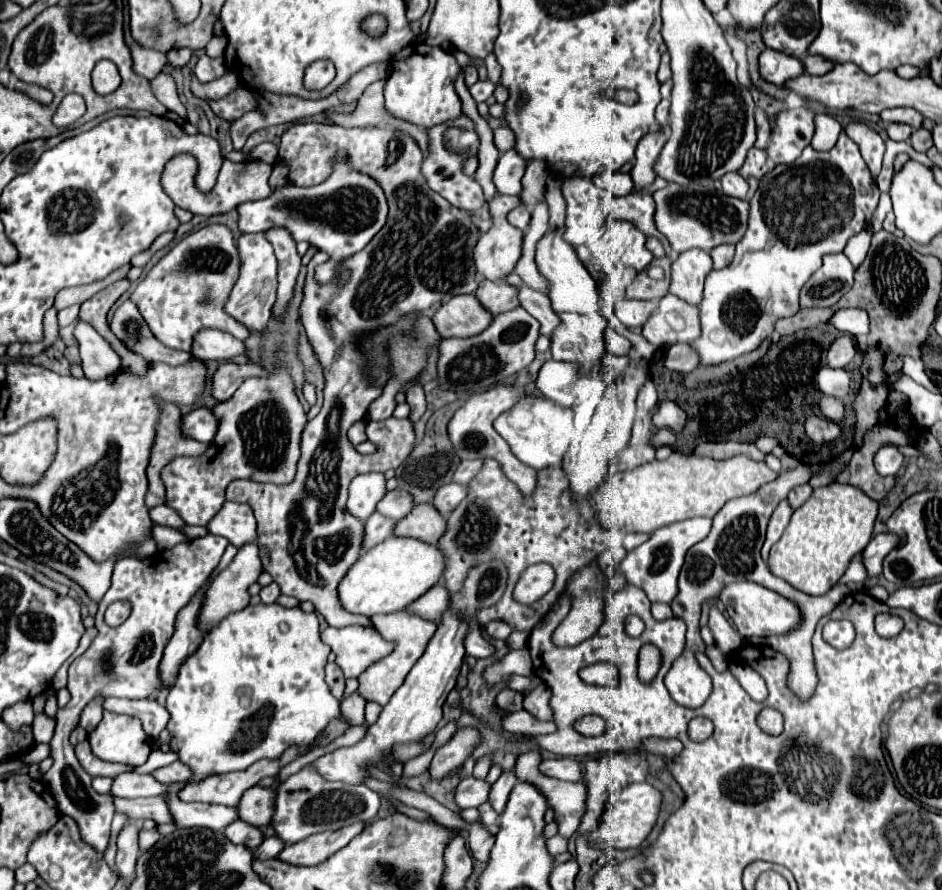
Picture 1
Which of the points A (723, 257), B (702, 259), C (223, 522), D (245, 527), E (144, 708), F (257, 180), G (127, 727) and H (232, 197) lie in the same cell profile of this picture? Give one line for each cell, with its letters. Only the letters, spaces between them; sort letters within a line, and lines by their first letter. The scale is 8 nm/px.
A
B
C D
E
F H
G

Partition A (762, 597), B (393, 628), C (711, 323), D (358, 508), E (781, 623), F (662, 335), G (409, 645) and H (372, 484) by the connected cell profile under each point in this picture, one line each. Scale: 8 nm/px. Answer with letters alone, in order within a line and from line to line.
A E
B G
C
D H
F

